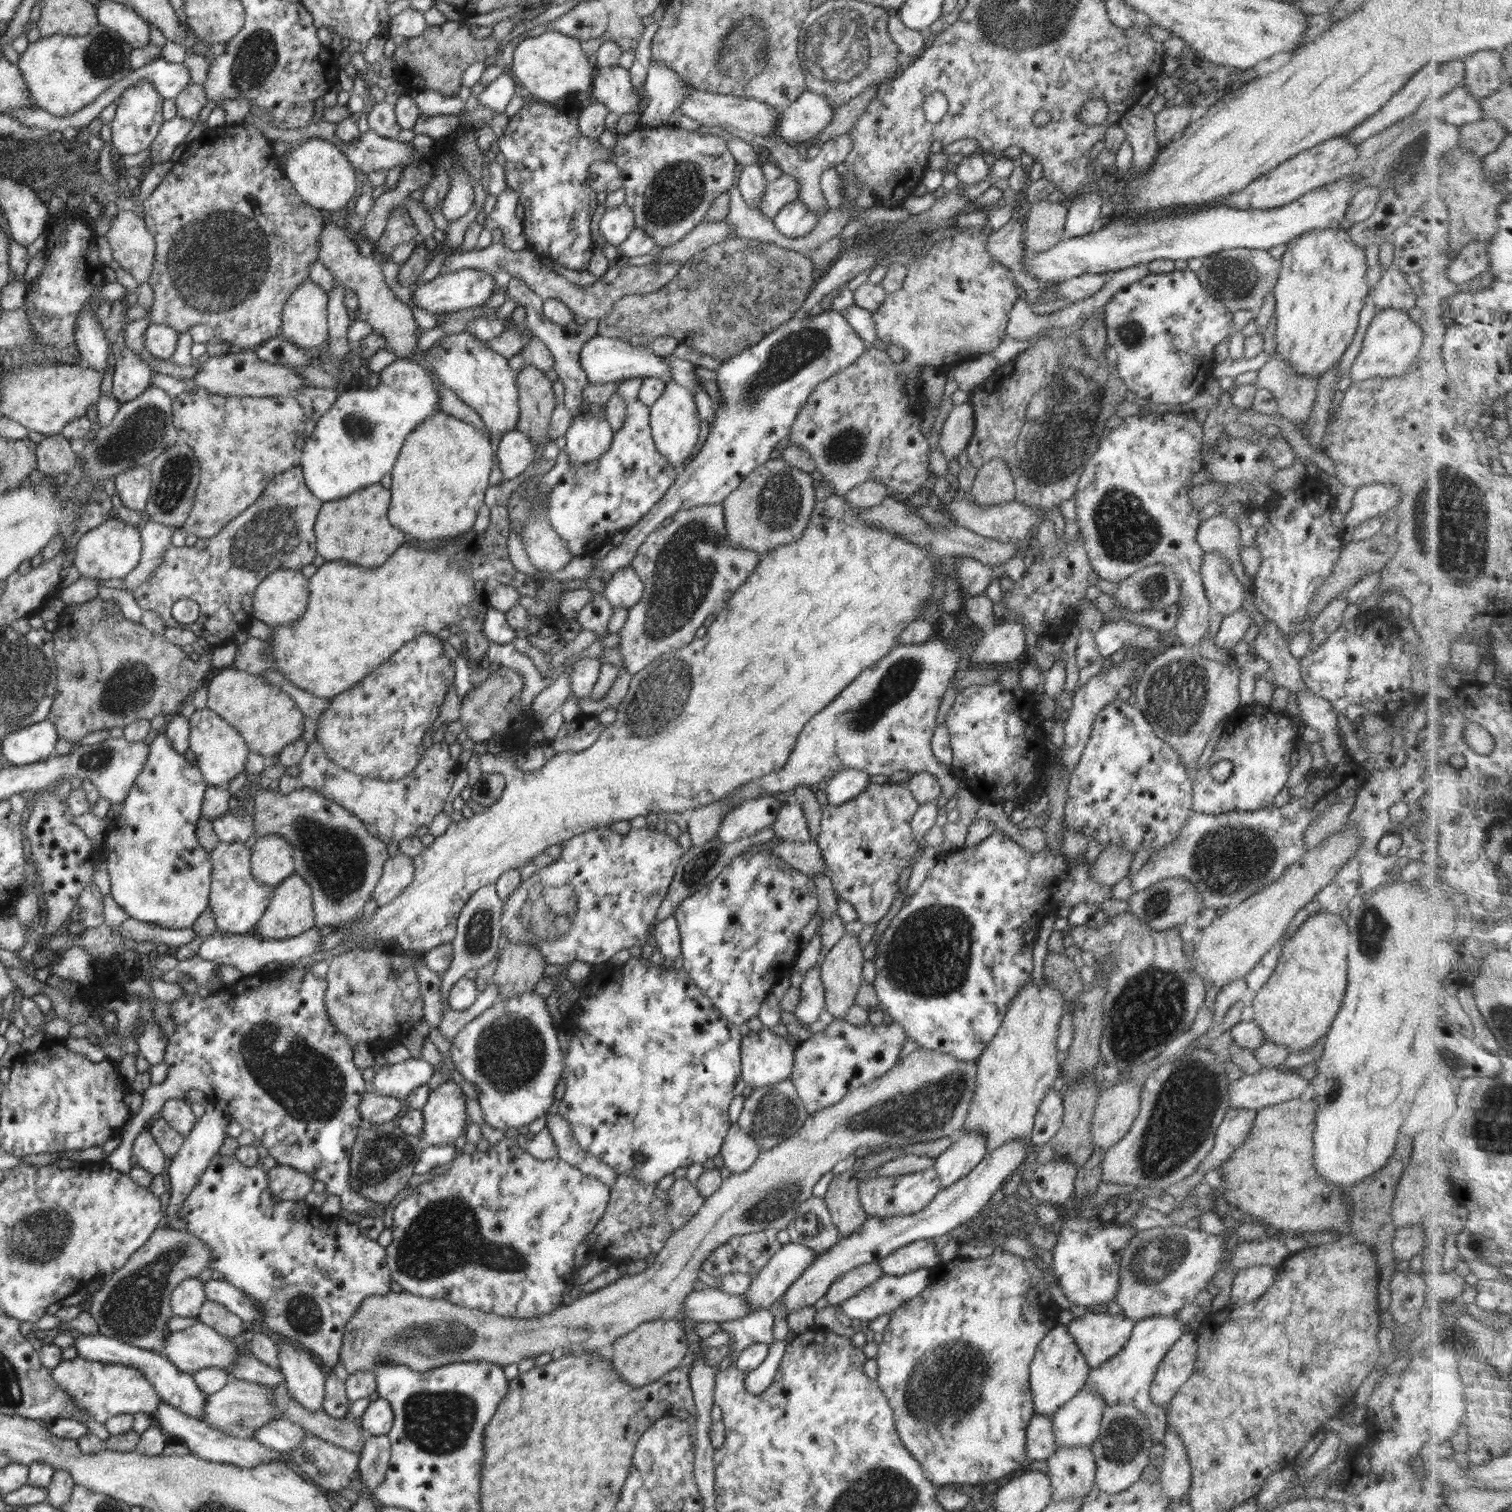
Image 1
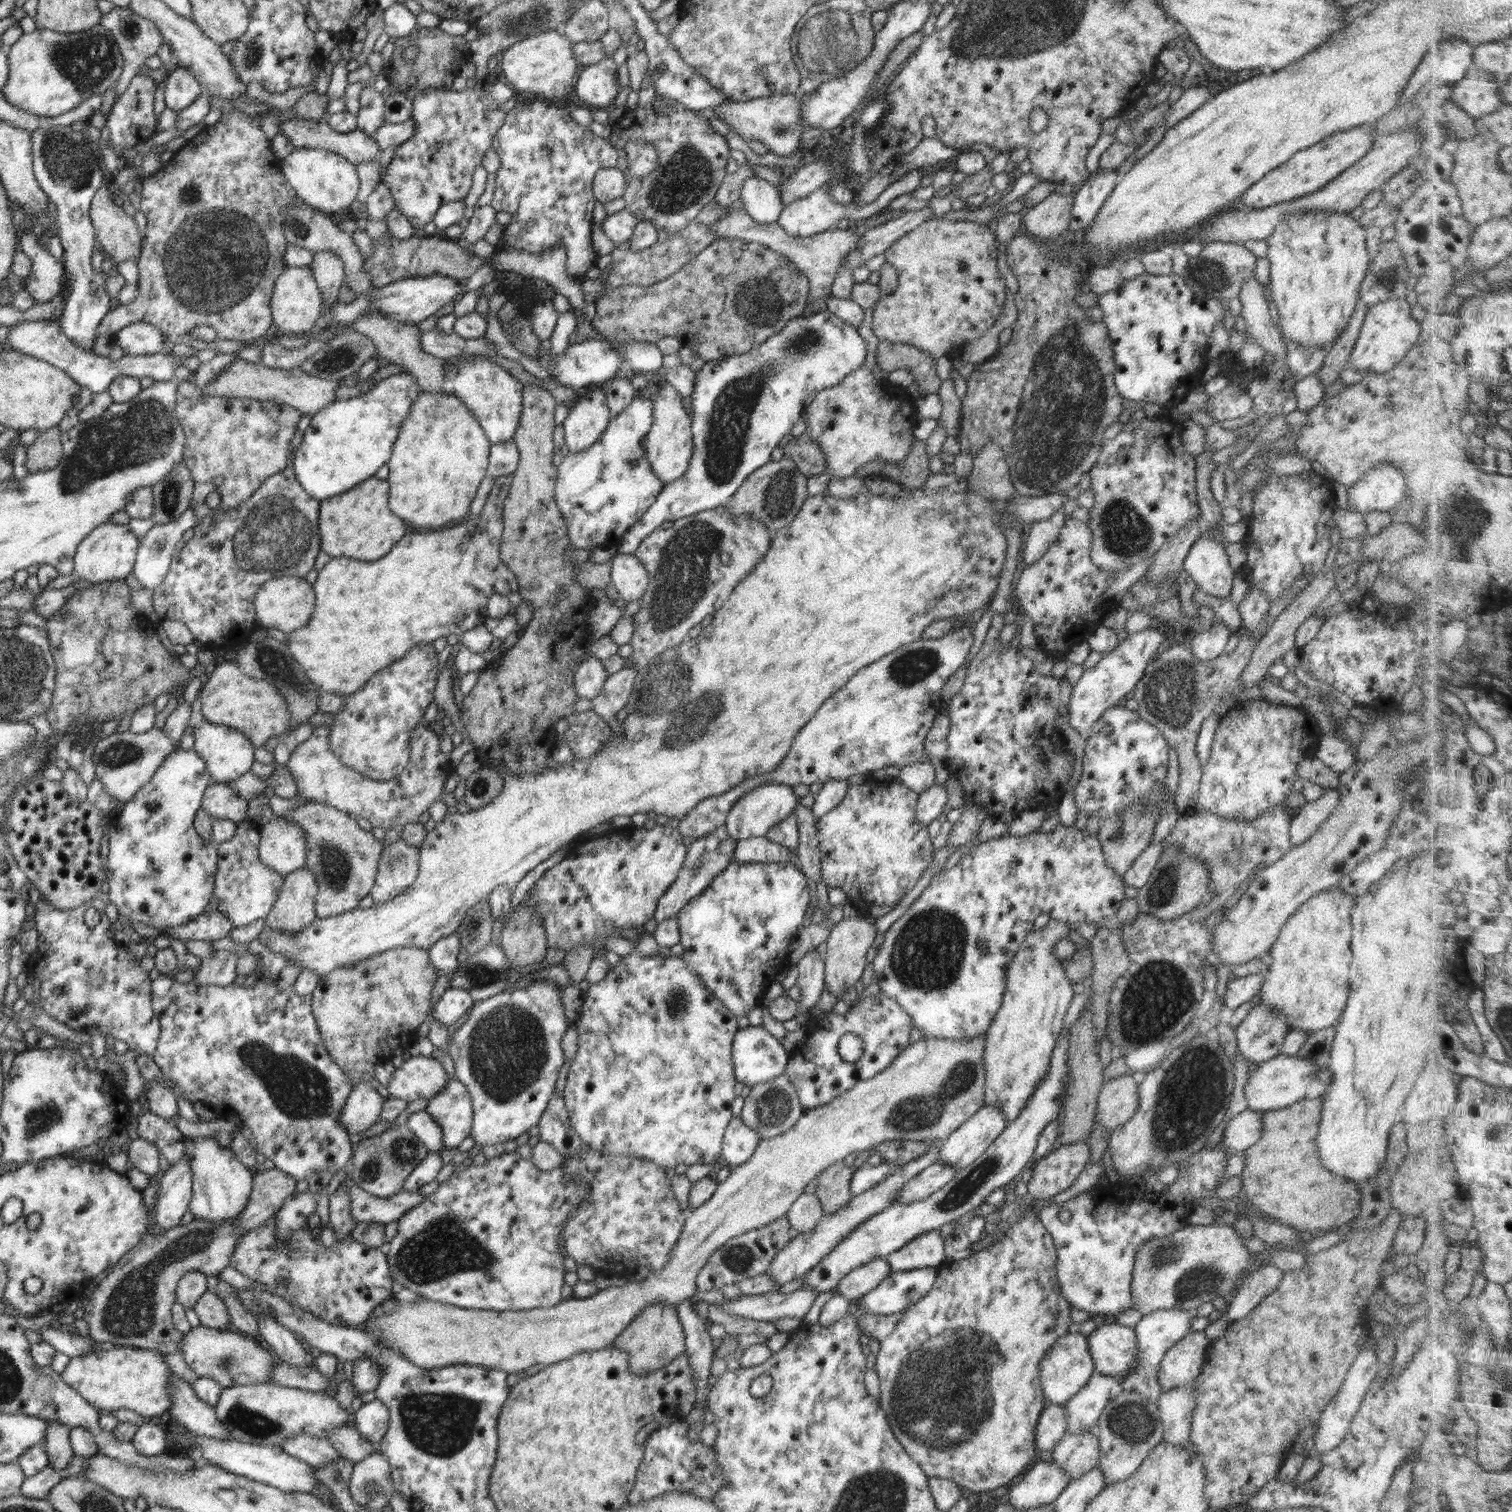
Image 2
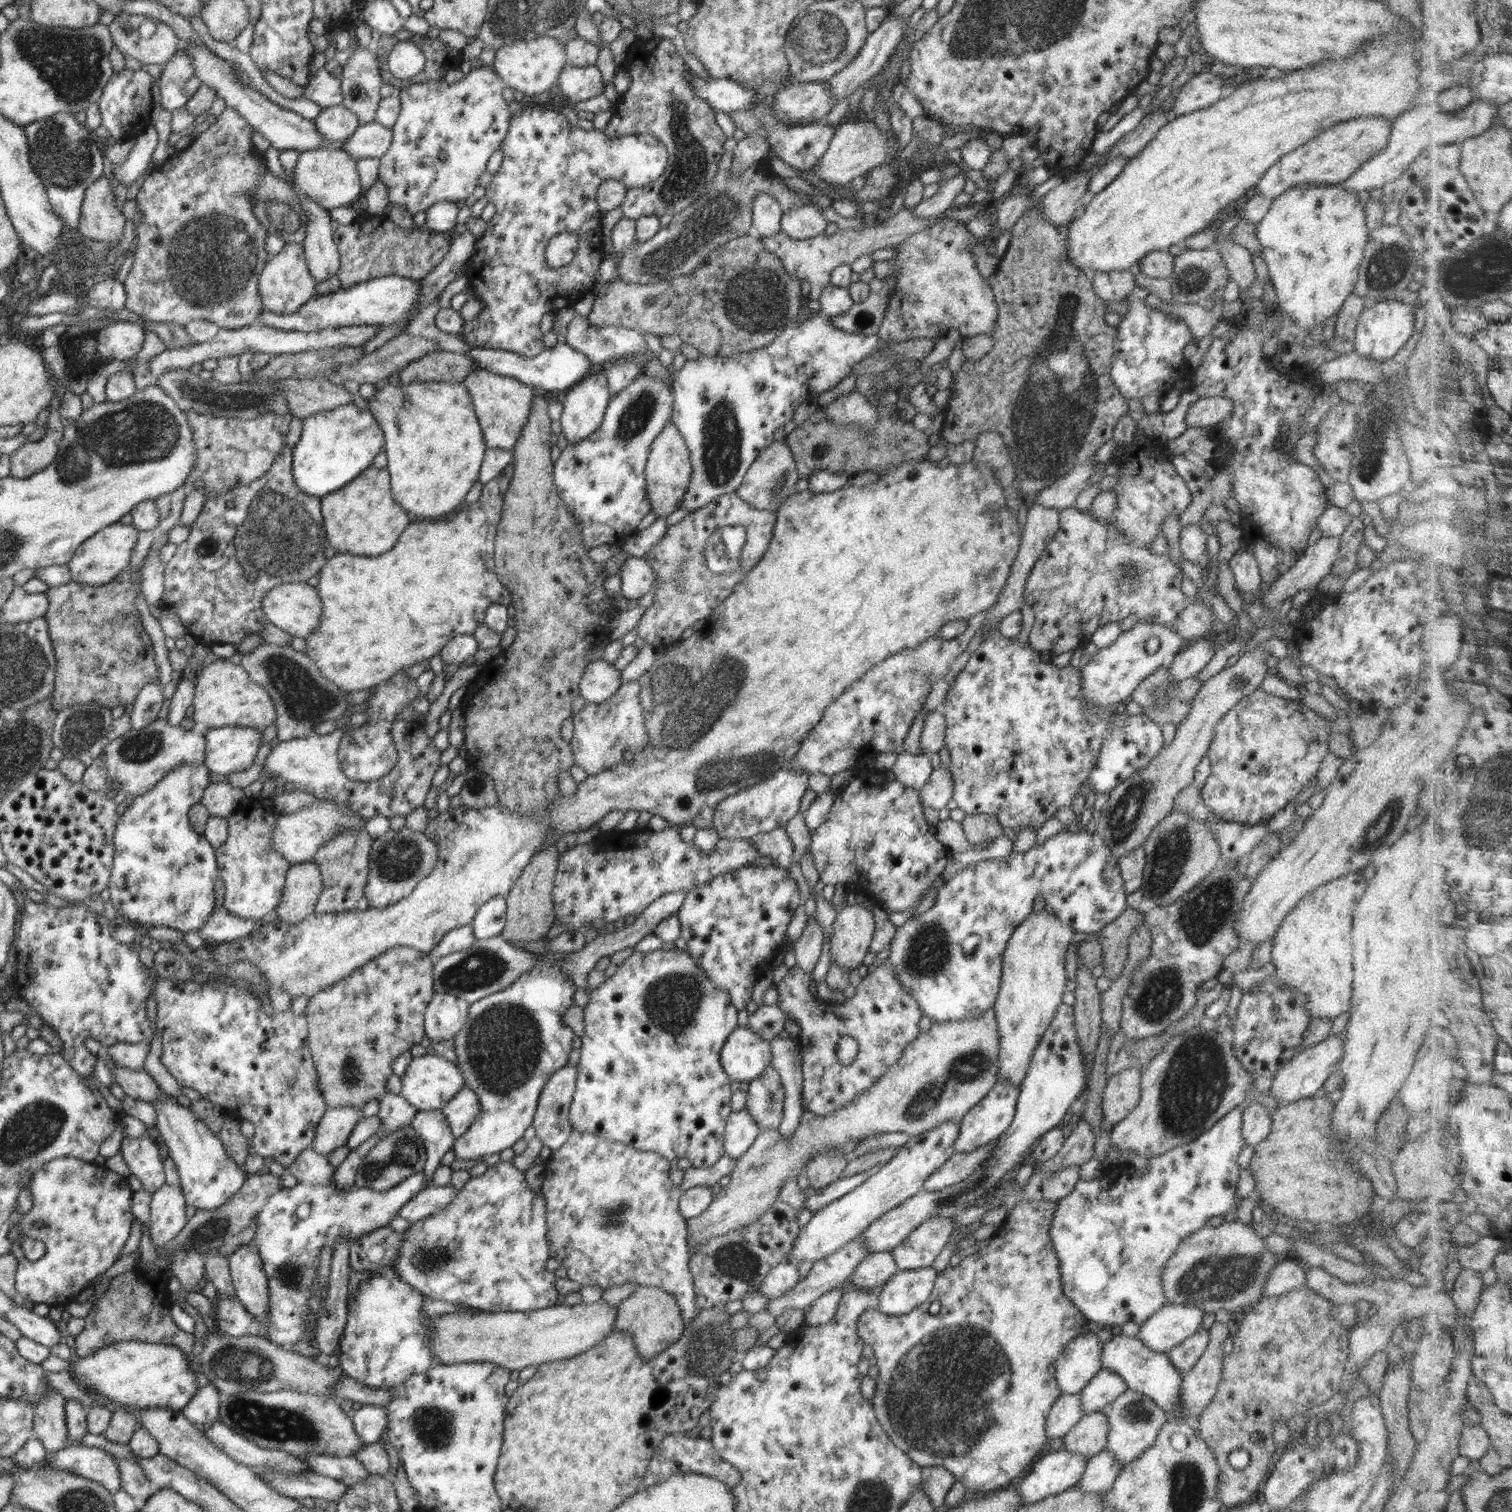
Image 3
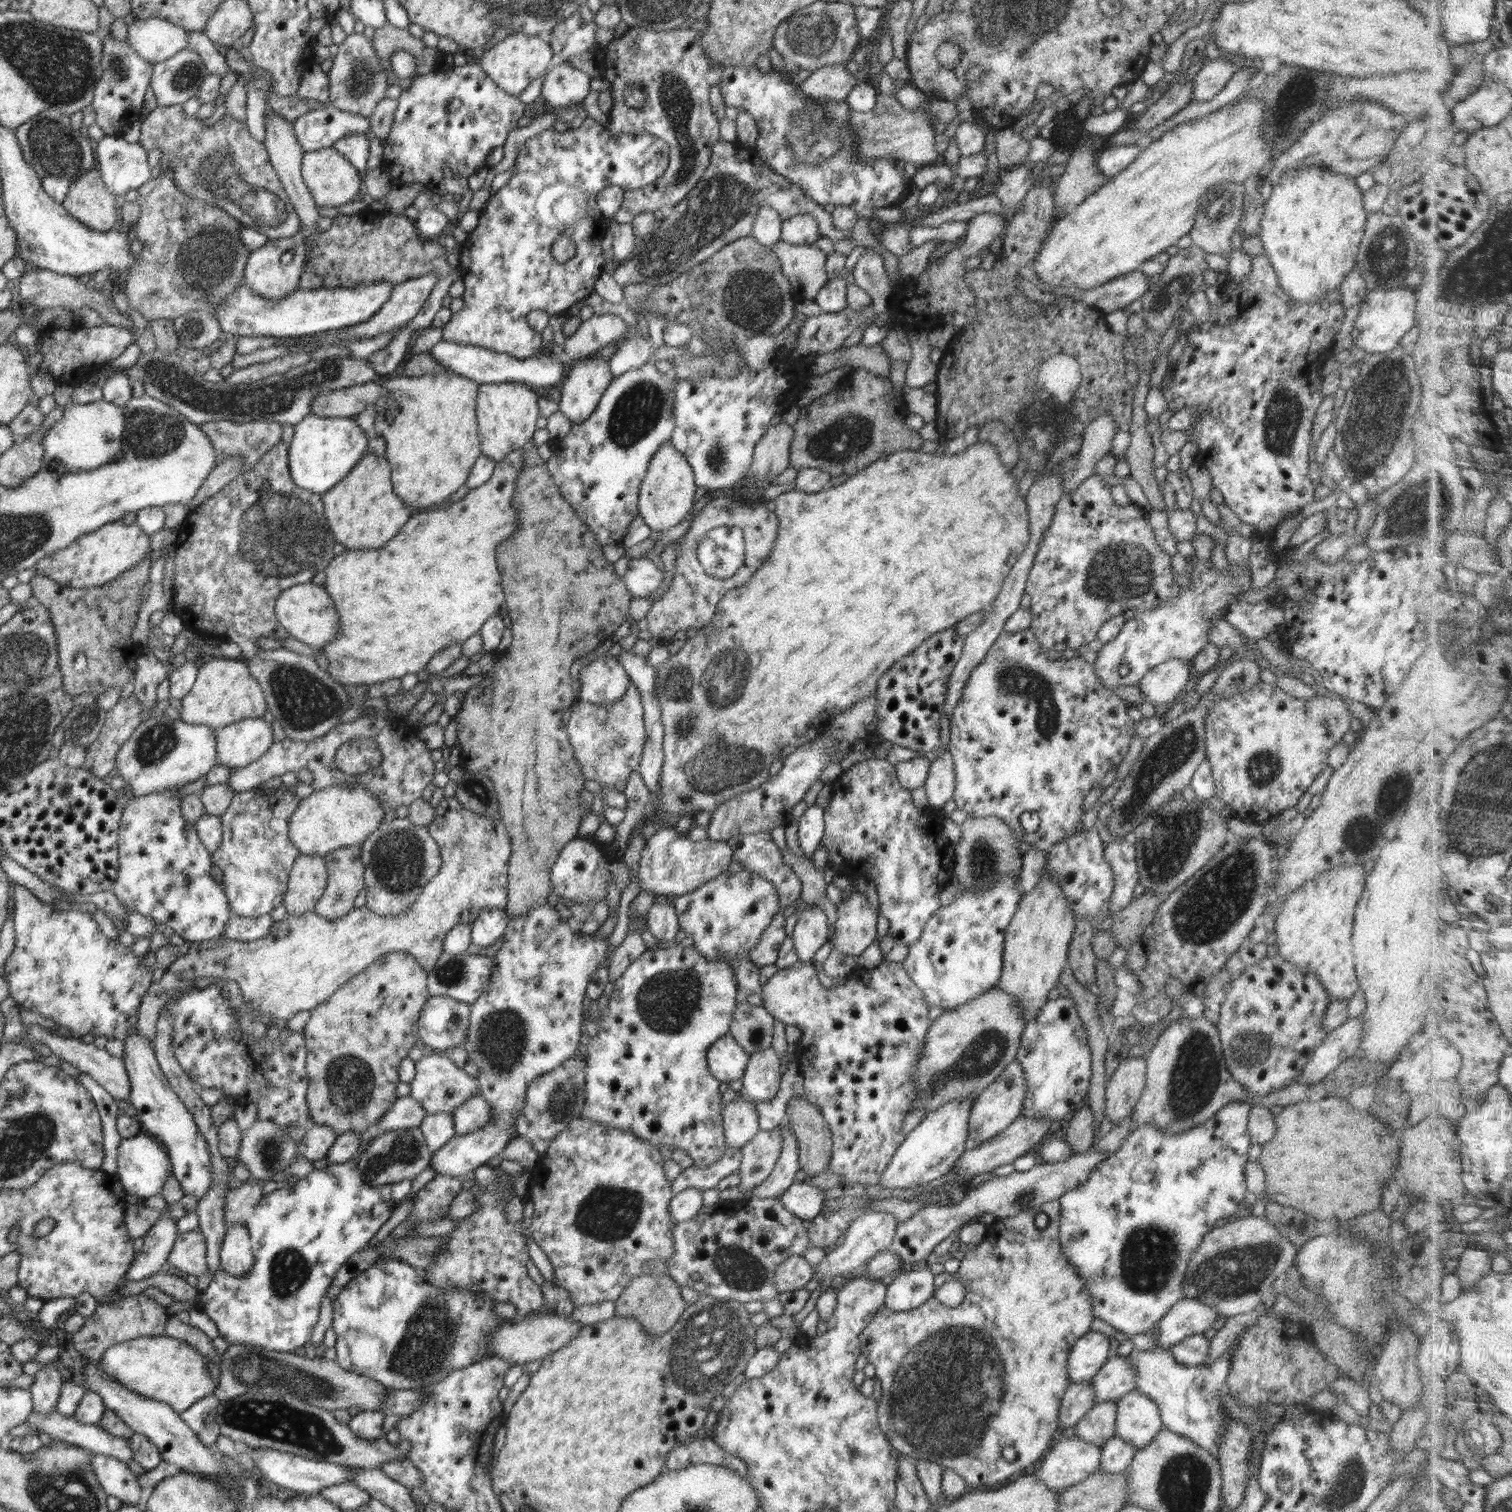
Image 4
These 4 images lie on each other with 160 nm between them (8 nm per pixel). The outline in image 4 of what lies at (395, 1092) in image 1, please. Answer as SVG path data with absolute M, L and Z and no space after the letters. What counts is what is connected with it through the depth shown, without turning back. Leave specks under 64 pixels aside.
M435 1052L432 1056L423 1056L415 1062L416 1076L409 1083L412 1092L410 1096L430 1114L437 1112L453 1113L471 1096L480 1095L477 1080L463 1072L452 1060L448 1060L442 1053Z

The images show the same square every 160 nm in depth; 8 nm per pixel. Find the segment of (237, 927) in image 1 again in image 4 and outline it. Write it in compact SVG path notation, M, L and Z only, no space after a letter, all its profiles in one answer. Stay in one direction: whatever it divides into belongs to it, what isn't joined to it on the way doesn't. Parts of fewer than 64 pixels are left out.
M283 784L276 790L258 787L236 792L226 812L219 816L222 842L212 854L212 860L224 873L223 891L236 914L262 916L282 904L291 868L301 853L288 838L289 820L299 801L294 789L287 789Z

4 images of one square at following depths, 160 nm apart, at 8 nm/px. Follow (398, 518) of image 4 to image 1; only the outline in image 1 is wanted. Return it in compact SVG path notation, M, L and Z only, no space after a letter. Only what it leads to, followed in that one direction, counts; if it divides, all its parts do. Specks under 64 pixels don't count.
M380 483L358 489L352 495L323 502L314 528L317 554L325 561L342 560L364 568L384 564L386 558L406 540L404 532L386 520L390 503L391 492Z

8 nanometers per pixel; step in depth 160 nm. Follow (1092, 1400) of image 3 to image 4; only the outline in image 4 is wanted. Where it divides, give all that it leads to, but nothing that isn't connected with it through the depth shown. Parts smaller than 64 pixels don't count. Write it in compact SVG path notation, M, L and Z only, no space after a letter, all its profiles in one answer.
M1110 1357L1091 1378L1098 1401L1120 1400L1137 1388L1135 1368L1127 1357Z

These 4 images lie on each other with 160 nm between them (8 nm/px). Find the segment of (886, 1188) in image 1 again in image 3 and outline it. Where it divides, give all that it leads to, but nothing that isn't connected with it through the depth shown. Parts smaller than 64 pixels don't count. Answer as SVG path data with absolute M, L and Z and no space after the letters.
M995 1143L985 1144L969 1153L952 1153L946 1162L926 1179L923 1188L928 1192L936 1192L964 1180L969 1174L981 1168L984 1160L991 1158Z

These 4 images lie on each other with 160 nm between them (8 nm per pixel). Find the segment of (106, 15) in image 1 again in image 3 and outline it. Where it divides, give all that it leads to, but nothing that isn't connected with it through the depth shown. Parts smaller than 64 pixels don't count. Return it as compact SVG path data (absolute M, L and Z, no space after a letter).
M118 14L110 25L113 45L130 59L137 60L143 67L154 64L166 65L176 53L180 40L167 24L158 19L138 14Z

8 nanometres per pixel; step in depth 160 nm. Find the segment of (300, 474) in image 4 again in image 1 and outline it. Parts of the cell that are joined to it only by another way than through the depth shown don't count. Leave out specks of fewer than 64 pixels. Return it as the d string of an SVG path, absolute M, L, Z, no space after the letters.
M413 358L393 360L390 365L385 366L385 368L379 372L378 379L374 381L372 387L357 384L353 388L346 389L343 394L338 395L334 404L316 421L314 431L306 439L304 447L300 452L298 464L303 471L303 477L305 478L308 490L310 490L314 496L317 496L320 500L326 502L352 495L353 492L356 492L358 489L380 483L380 480L382 480L385 474L391 473L392 467L398 458L400 449L410 432L412 432L420 423L428 419L429 416L436 414L438 411L440 411L439 394L438 389L434 386L433 378L419 364L416 364Z

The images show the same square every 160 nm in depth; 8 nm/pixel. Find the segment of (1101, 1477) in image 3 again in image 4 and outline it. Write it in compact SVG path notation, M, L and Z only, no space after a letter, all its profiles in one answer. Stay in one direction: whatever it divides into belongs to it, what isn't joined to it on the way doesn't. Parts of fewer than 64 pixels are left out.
M1114 1435L1101 1446L1099 1472L1124 1473L1134 1460L1137 1448L1130 1441Z

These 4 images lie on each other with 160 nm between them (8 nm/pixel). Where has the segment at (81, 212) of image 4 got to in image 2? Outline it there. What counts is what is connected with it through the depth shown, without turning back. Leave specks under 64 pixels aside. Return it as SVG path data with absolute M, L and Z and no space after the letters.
M105 185L96 190L89 217L95 230L97 246L106 252L108 258L113 258L117 263L124 260L136 262L143 245L138 225L134 217L130 217L112 201Z

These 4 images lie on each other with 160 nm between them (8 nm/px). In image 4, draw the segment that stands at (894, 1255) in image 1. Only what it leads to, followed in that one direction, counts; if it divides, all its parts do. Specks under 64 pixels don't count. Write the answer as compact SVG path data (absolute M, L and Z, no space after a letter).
M1090 1147L1083 1153L1074 1153L1066 1160L1058 1163L1038 1162L1026 1172L1014 1171L1009 1176L994 1177L973 1189L965 1192L964 1198L958 1204L943 1205L926 1204L920 1206L918 1211L907 1221L897 1223L890 1249L900 1258L901 1262L921 1267L937 1244L951 1237L959 1231L959 1227L979 1220L983 1214L992 1214L995 1218L1016 1216L1025 1209L1039 1210L1041 1205L1052 1199L1059 1199L1065 1192L1081 1185L1097 1164L1105 1159L1105 1154Z

